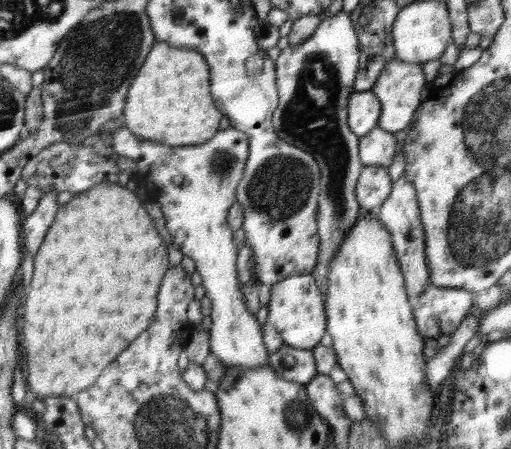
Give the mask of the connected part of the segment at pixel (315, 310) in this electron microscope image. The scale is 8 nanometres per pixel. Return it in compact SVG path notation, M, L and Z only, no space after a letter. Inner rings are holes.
M310 273L287 276L286 279L271 286L267 321L280 333L288 346L300 349L312 349L327 337L327 316L325 302Z

